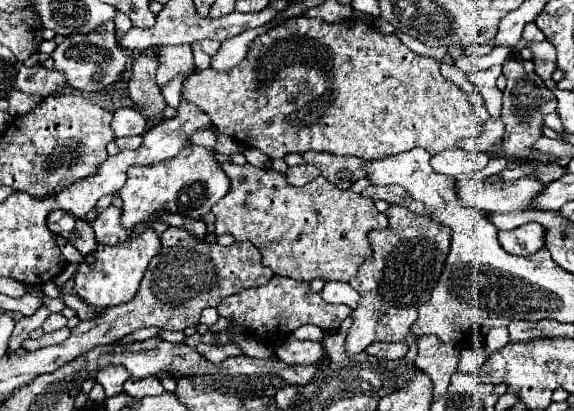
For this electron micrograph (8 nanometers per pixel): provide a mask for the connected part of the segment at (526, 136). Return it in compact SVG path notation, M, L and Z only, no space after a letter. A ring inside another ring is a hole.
M507 61L503 65L503 75L507 77L507 87L503 91L503 109L501 109L501 121L505 123L505 135L501 139L501 153L515 155L515 153L533 153L535 143L541 137L543 129L543 117L547 113L553 113L557 107L557 99L553 91L543 83L543 79L537 73L525 73L521 61Z

